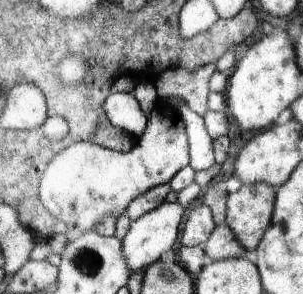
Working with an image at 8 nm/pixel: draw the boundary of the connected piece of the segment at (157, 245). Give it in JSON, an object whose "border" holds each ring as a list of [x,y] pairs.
{"border":[[[165,201],[130,223],[128,232],[121,240],[122,254],[130,275],[144,271],[152,263],[159,261],[163,252],[171,250],[174,241],[179,237],[179,225],[183,221],[183,215],[187,215],[187,210],[178,201]]]}

